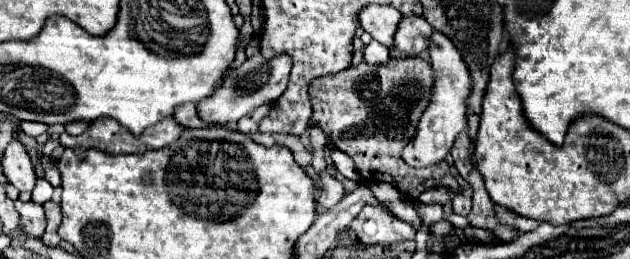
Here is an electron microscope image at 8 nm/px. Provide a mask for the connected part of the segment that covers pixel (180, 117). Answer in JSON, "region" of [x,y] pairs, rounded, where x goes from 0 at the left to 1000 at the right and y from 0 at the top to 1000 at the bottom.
{"region":[[[297,394],[289,405],[281,409],[278,421],[278,459],[287,490],[295,494],[319,494],[319,490],[346,490],[348,483],[330,479],[322,467],[316,467],[316,448],[310,417],[306,417],[308,398]]]}

